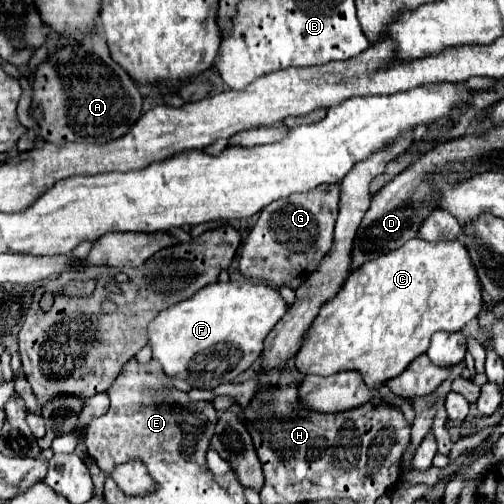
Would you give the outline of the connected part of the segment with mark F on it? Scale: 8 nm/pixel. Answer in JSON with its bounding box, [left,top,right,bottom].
[148,281,288,389]

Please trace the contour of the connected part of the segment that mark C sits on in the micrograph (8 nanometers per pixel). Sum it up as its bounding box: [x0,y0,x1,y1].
[294,239,482,389]

